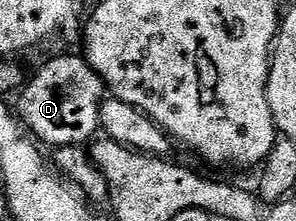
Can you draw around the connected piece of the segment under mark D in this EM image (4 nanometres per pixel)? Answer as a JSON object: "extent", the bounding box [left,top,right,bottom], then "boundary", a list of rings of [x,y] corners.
{"extent":[19,55,106,150],"boundary":[[[83,55],[56,56],[53,60],[46,61],[33,76],[31,73],[27,77],[26,83],[19,89],[19,96],[19,123],[27,131],[29,128],[44,144],[53,144],[56,148],[68,150],[73,146],[87,145],[100,132],[100,111],[102,110],[102,102],[106,98],[106,89],[104,80],[88,65],[88,61],[84,59]]]}

